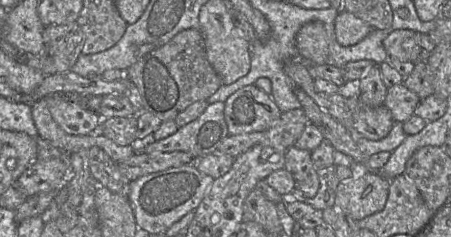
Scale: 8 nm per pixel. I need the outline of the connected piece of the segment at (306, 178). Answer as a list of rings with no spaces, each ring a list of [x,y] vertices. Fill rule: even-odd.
[[[293,145],[285,154],[285,167],[295,181],[295,188],[305,197],[313,198],[319,189],[319,178],[313,167],[311,152]]]

